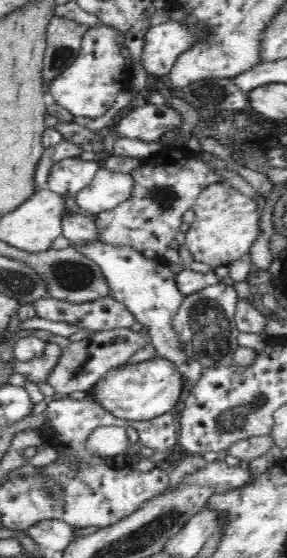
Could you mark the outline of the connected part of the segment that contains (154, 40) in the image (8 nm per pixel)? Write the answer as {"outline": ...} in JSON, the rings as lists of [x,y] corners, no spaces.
{"outline":[[[170,20],[151,27],[145,34],[142,64],[148,74],[168,75],[176,58],[186,52],[200,37],[193,26]]]}

